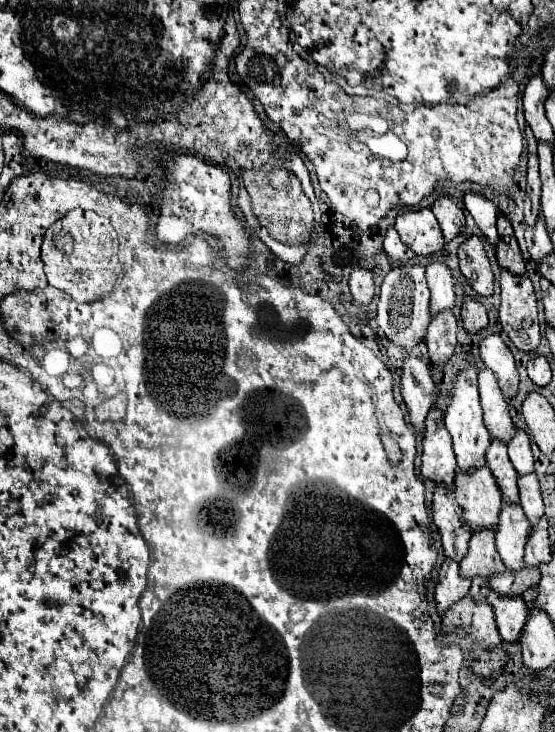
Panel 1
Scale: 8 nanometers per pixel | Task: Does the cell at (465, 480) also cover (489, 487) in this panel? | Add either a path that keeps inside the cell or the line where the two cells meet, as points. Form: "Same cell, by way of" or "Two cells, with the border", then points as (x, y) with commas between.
Same cell, by way of (481, 487)

